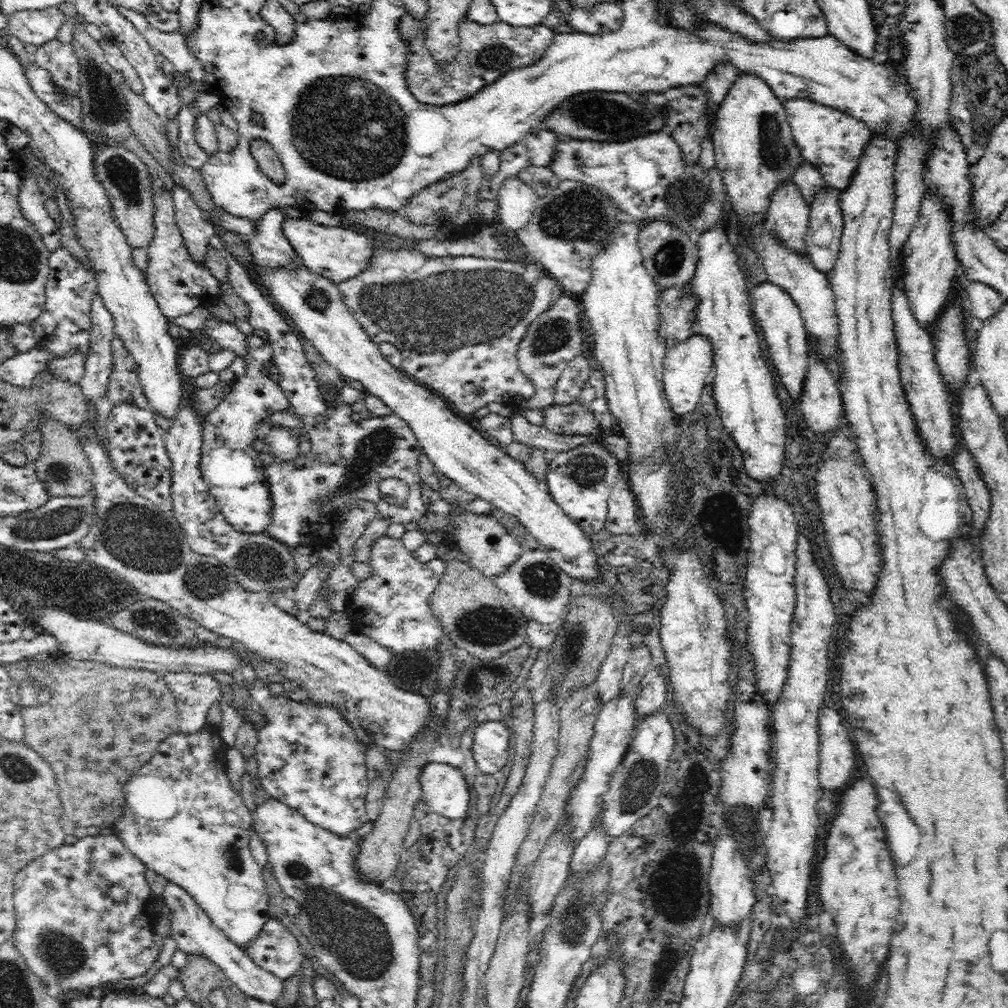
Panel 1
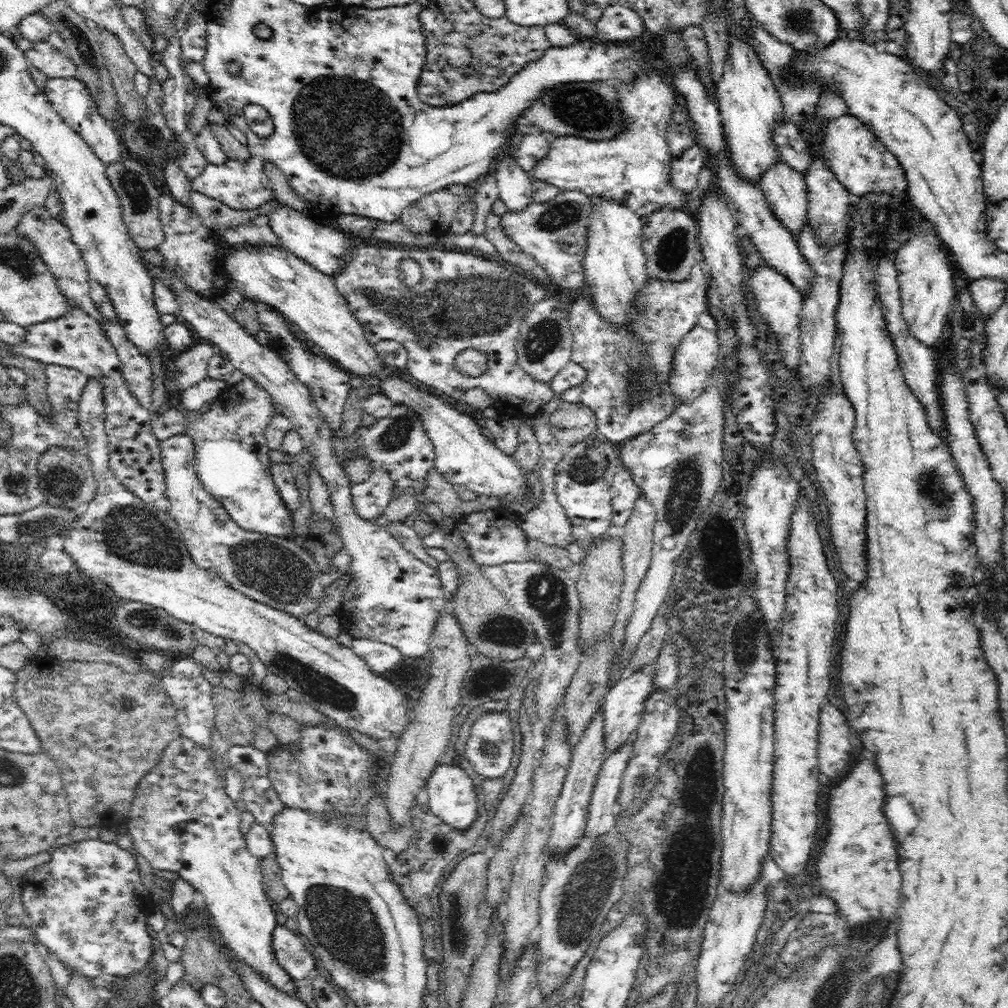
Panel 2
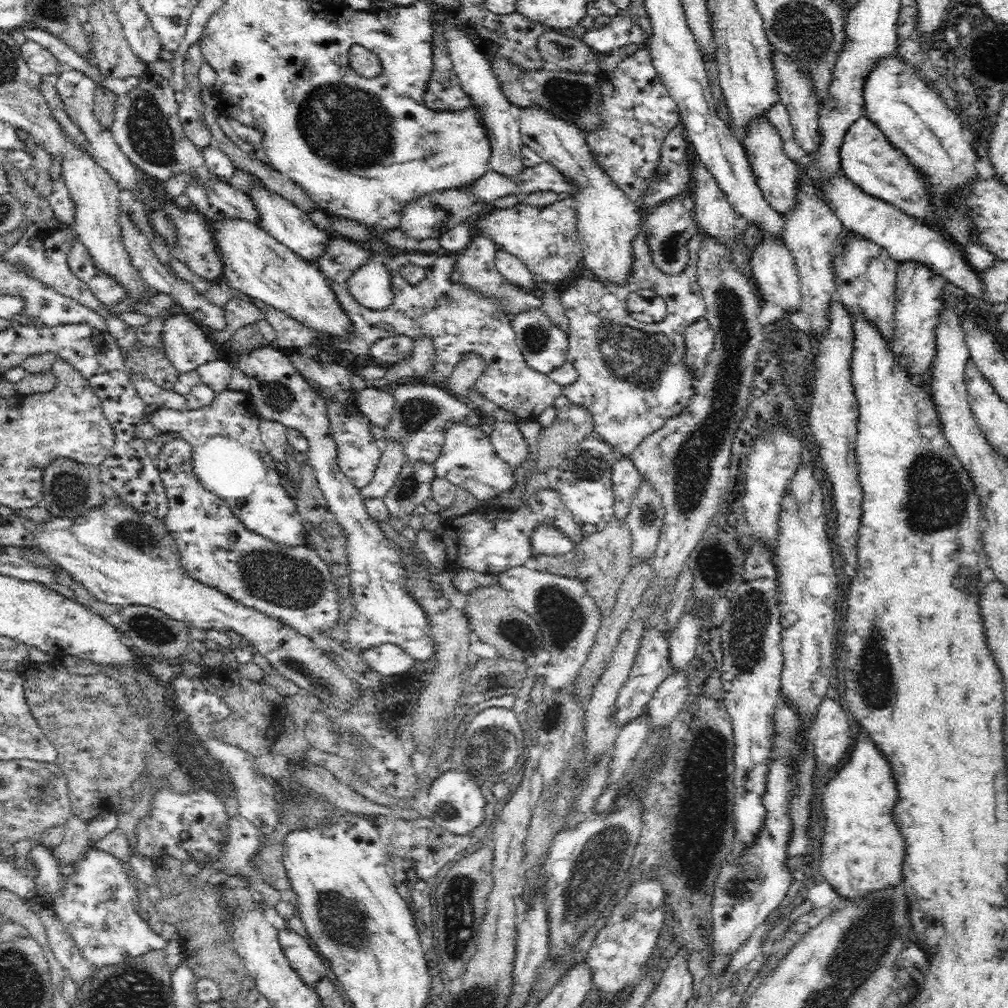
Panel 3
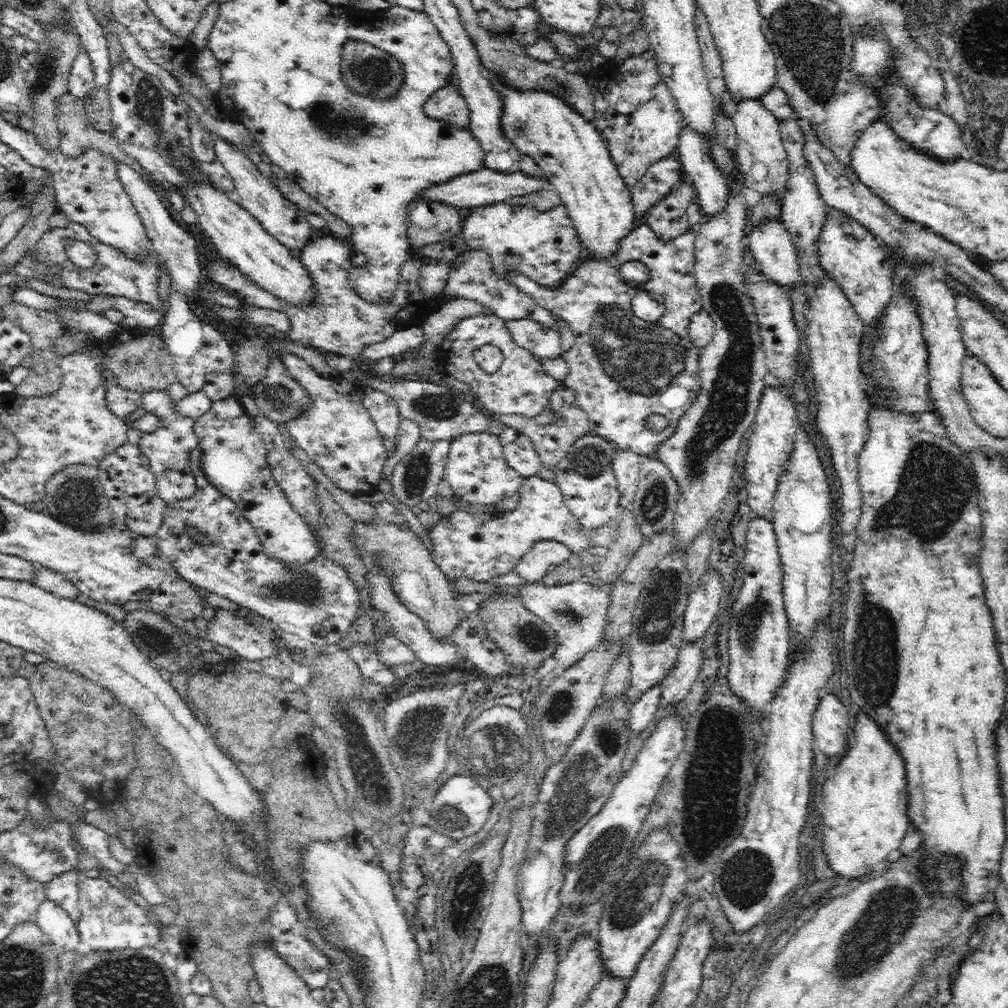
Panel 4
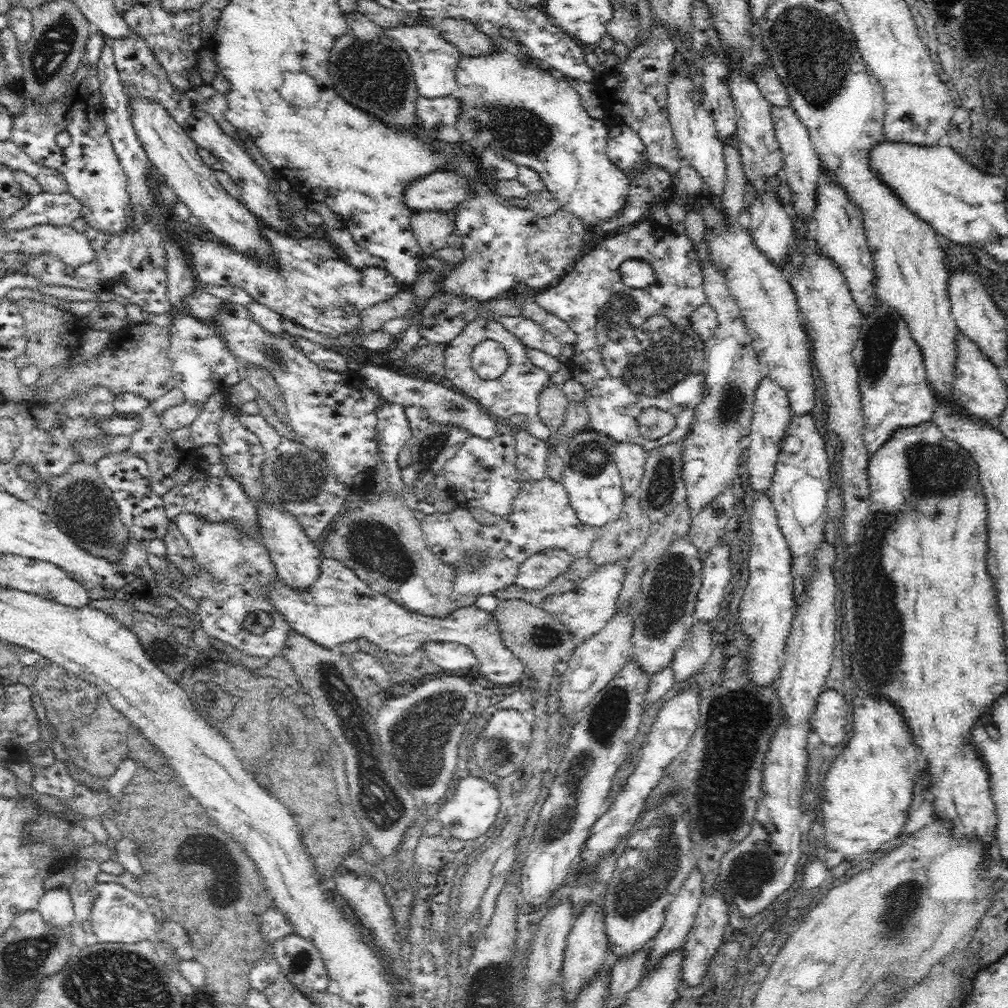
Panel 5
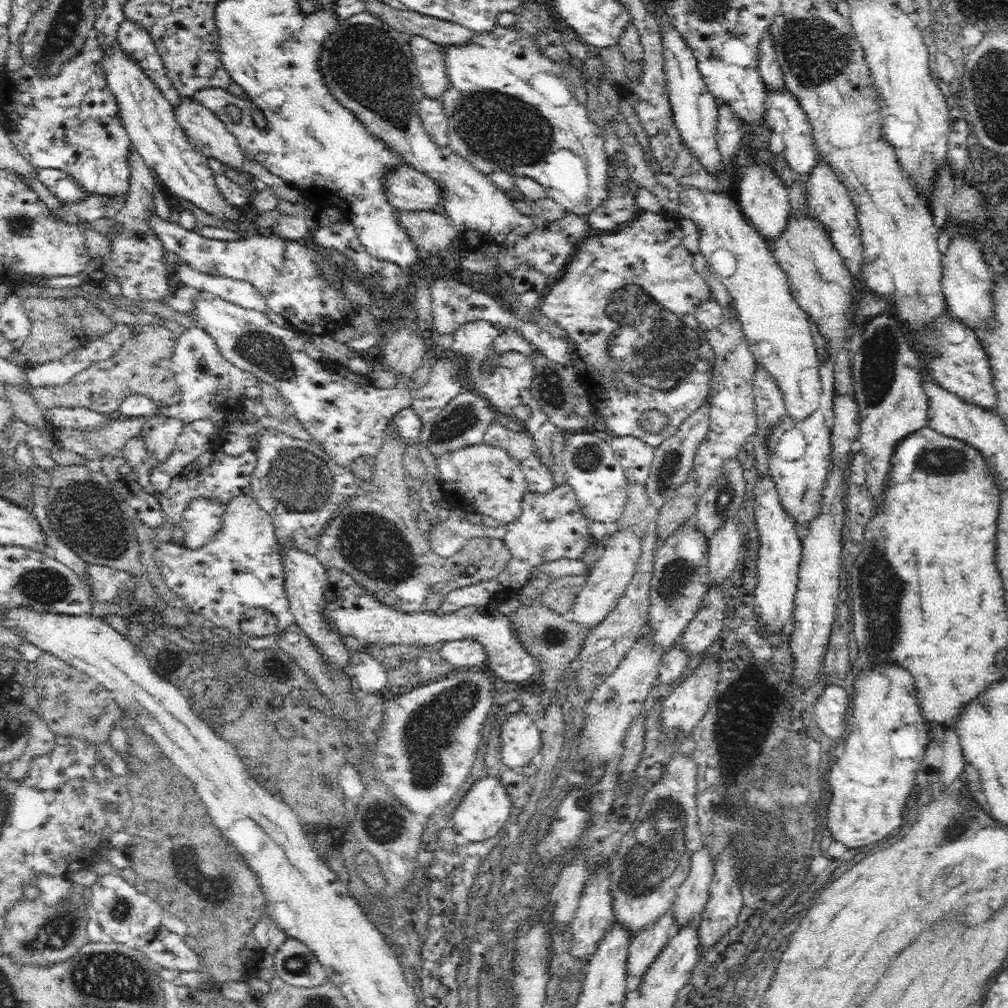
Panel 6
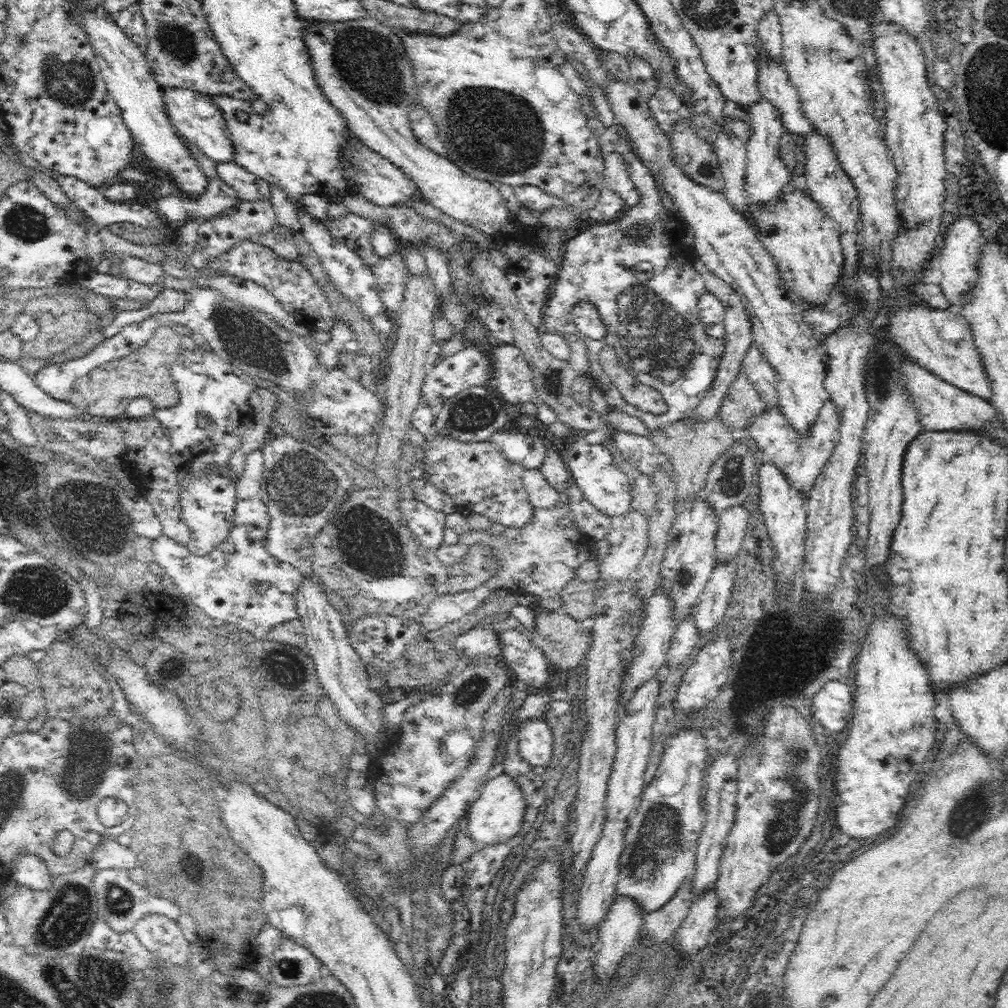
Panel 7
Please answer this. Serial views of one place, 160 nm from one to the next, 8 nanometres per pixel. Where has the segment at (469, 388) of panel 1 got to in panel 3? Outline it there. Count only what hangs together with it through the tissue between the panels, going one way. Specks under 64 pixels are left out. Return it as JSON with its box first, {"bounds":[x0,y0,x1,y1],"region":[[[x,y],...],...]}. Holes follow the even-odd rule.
{"bounds":[249,237,563,420],"region":[[[332,237],[328,241],[324,254],[316,260],[322,274],[329,280],[329,285],[351,320],[353,329],[347,339],[330,337],[306,327],[285,312],[267,306],[264,301],[259,301],[254,297],[249,298],[254,305],[266,313],[266,320],[272,325],[276,335],[274,345],[281,349],[303,348],[312,351],[316,346],[324,343],[331,344],[340,350],[348,350],[355,355],[364,355],[369,354],[370,347],[382,338],[406,335],[414,342],[417,338],[430,335],[436,347],[434,368],[430,374],[424,374],[424,378],[442,382],[451,375],[462,358],[462,354],[475,352],[484,358],[486,366],[473,384],[474,389],[497,407],[514,413],[520,420],[536,420],[546,408],[554,405],[557,397],[563,394],[563,386],[554,382],[549,375],[542,374],[528,366],[511,325],[512,317],[501,310],[497,300],[488,298],[485,294],[461,282],[452,281],[453,270],[457,265],[456,254],[422,251],[410,251],[392,256],[388,254],[386,263],[390,271],[394,298],[392,304],[384,310],[363,307],[357,300],[354,300],[349,289],[350,275],[358,267],[366,264],[368,257],[369,251],[357,246],[354,242]],[[408,262],[425,268],[426,278],[416,285],[408,283],[400,275],[400,268]]]}

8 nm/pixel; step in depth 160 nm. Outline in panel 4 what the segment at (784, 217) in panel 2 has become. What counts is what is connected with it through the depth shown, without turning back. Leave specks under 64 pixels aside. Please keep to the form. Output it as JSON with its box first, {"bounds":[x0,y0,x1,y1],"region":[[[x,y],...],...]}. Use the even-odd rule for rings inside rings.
{"bounds":[731,99,789,197],"region":[[[748,99],[738,103],[731,118],[738,135],[737,164],[743,183],[760,194],[782,197],[789,179],[789,160],[782,142],[779,120],[768,110],[761,99]]]}

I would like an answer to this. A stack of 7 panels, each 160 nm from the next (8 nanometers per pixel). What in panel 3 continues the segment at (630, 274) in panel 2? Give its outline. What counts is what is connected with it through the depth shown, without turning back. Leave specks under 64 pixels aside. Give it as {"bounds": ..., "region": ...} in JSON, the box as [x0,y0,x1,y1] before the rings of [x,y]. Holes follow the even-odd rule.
{"bounds":[519,107,643,285],"region":[[[540,107],[521,108],[519,121],[523,144],[534,150],[542,161],[554,166],[575,188],[577,239],[586,266],[603,281],[616,285],[626,283],[633,267],[633,240],[643,226],[640,209],[602,171],[586,145],[582,129]]]}

